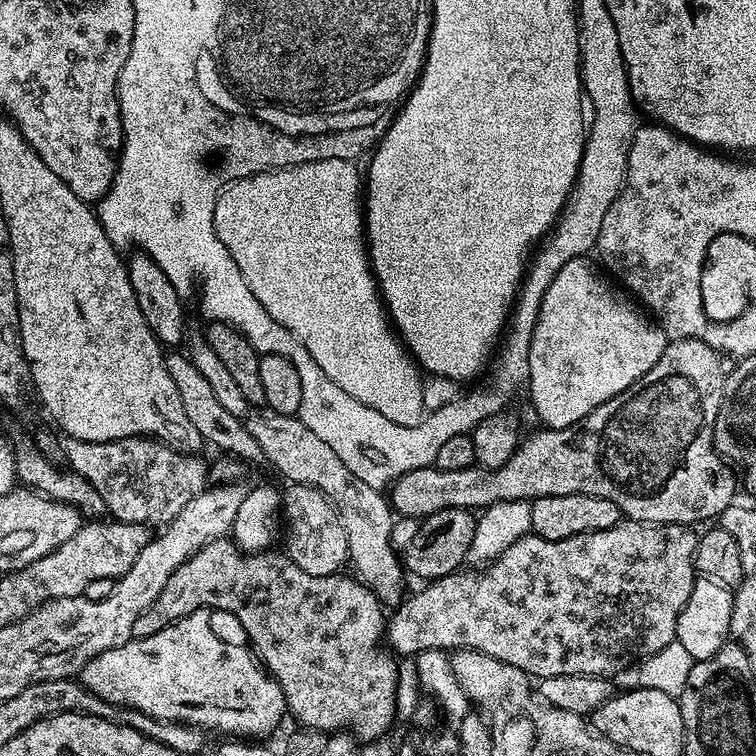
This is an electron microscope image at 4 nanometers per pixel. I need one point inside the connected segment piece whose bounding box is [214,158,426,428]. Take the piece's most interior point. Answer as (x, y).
(297, 233)

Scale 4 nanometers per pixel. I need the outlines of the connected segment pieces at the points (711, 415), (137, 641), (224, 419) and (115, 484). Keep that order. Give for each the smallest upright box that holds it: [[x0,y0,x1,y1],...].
[[390,340,738,526],[78,608,286,738],[164,350,262,461],[64,436,209,526]]

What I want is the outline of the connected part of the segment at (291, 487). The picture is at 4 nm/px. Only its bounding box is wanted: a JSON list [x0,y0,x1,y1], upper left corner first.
[282,483,349,575]

